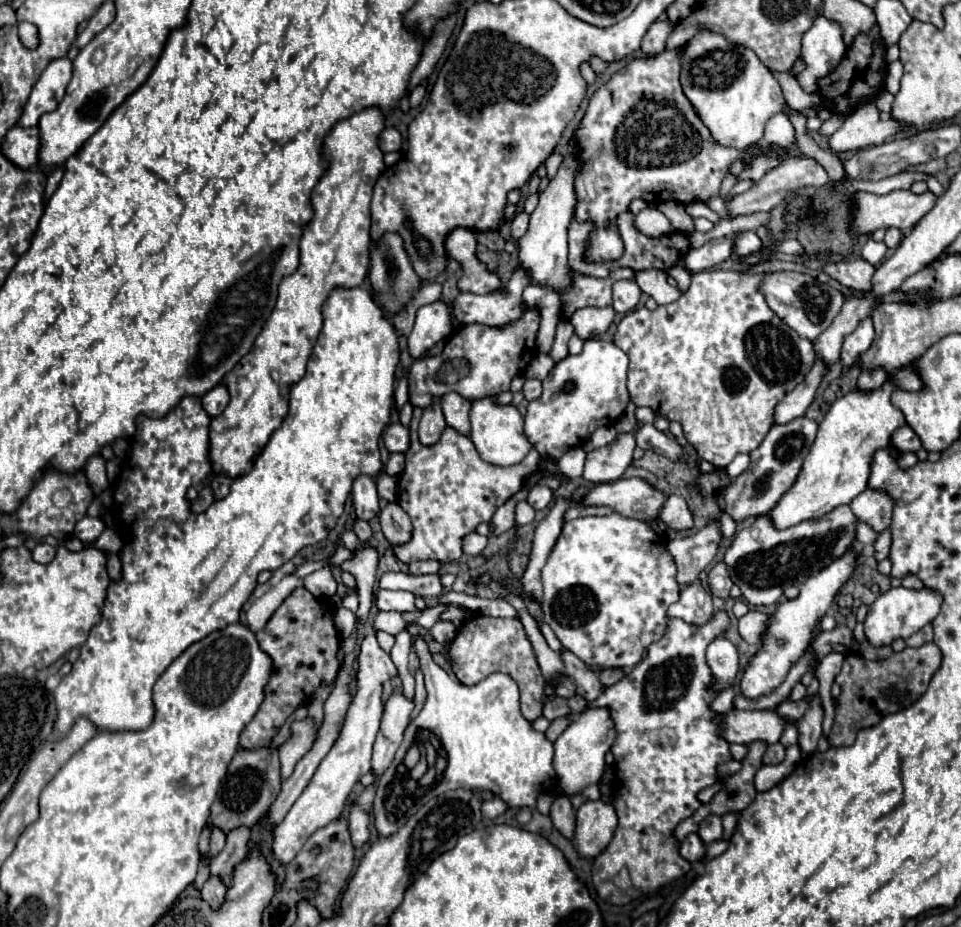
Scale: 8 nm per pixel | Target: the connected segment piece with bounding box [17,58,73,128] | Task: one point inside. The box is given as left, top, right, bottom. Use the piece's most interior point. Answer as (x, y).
(50, 88)

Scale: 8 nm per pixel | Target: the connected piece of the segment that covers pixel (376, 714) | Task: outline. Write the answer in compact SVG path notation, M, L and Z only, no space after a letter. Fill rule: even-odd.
M367 634L361 642L361 652L359 652L359 672L357 672L357 694L349 704L347 710L347 720L343 724L343 730L339 738L335 740L333 748L329 754L323 758L319 764L315 776L299 796L299 800L293 804L285 820L275 828L275 842L273 842L273 852L275 856L283 862L289 864L295 854L303 848L307 838L327 826L331 820L341 816L341 810L345 806L345 800L353 788L353 784L371 770L371 754L373 754L373 744L379 732L379 722L383 714L383 704L381 704L381 684L385 680L391 680L399 676L391 656L379 648L375 634Z

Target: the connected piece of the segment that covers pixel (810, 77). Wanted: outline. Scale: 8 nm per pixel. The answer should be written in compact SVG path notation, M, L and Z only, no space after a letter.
M825 16L803 34L801 60L805 68L797 74L797 82L805 92L819 90L819 80L833 72L833 68L843 60L847 46L841 36L841 26L827 20Z

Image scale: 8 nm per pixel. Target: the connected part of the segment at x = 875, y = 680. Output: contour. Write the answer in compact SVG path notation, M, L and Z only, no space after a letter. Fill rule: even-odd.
M933 642L923 644L921 648L905 648L901 652L893 652L885 660L865 660L855 652L847 654L841 672L835 678L835 682L841 686L841 696L837 698L835 724L827 736L829 744L835 748L851 746L861 728L875 726L881 718L911 706L927 690L927 684L939 664L941 650Z

